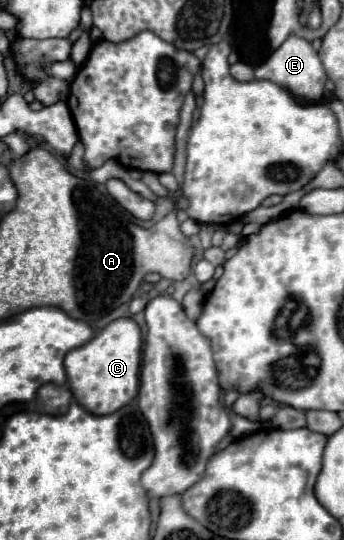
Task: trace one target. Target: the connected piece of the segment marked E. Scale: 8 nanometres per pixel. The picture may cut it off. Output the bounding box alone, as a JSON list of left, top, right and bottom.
[255,37,327,103]

